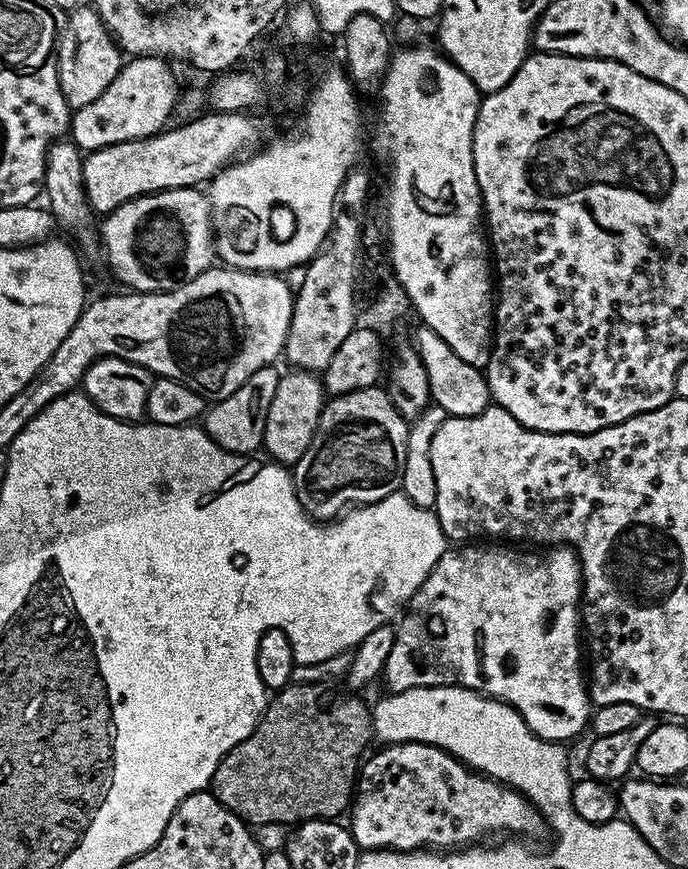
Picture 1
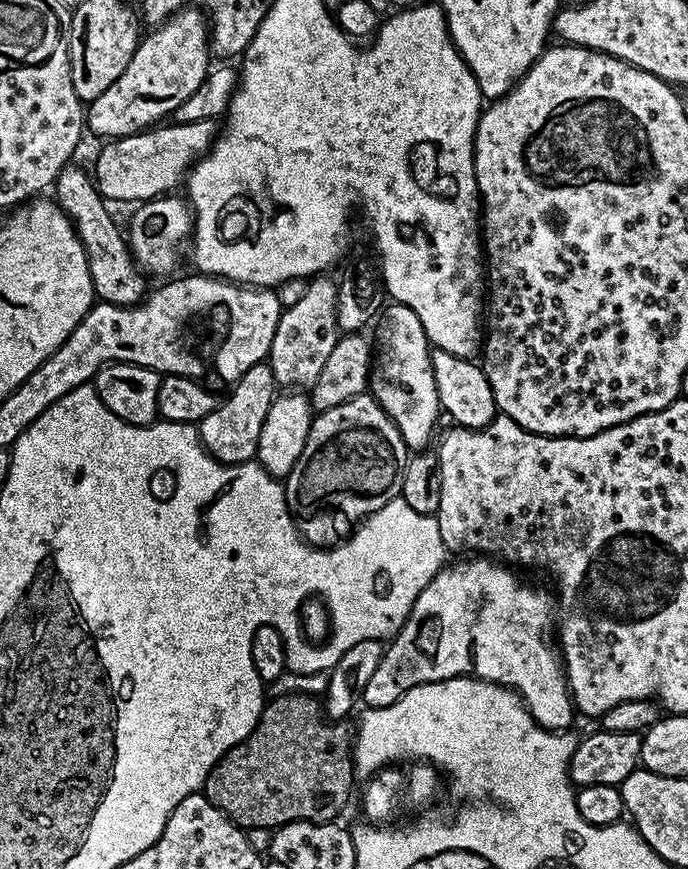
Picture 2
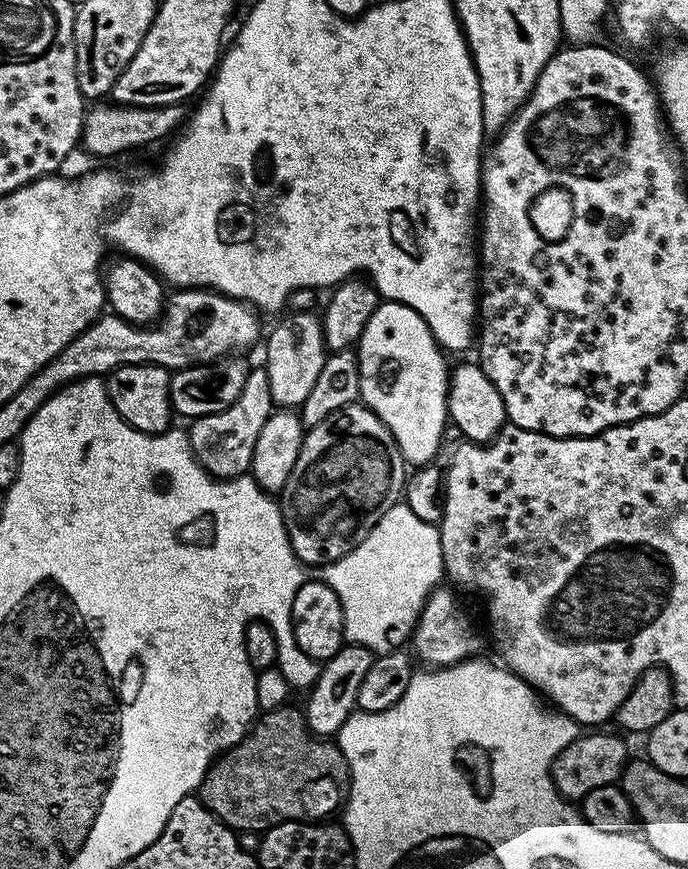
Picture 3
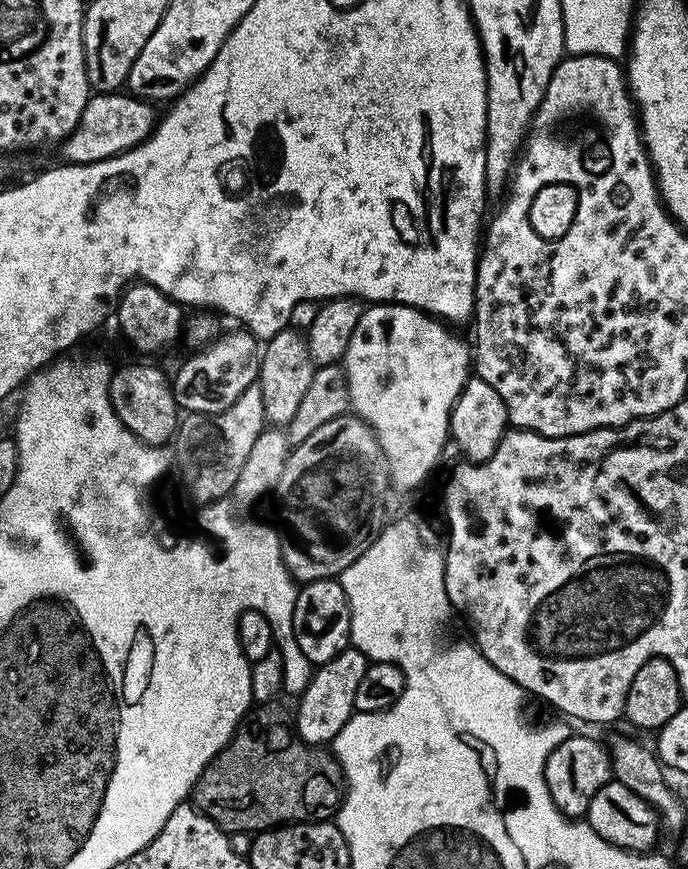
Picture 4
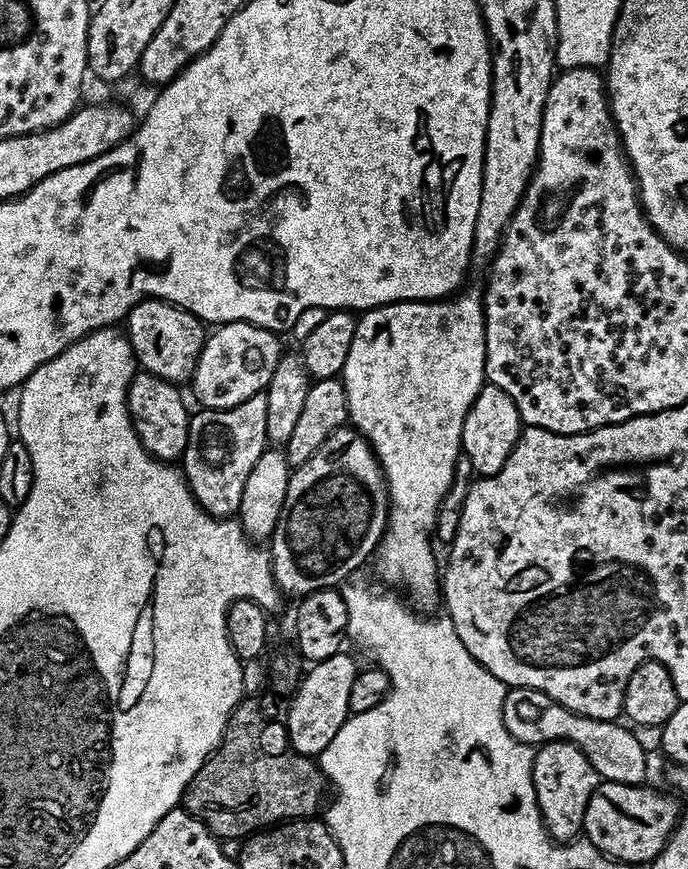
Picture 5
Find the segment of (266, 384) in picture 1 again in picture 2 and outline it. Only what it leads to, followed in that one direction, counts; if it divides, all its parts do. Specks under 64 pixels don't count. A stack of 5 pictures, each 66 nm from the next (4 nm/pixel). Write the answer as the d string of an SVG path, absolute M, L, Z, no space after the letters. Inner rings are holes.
M265 362L246 370L246 374L231 385L229 392L232 393L225 400L221 399L216 409L198 421L200 440L215 460L223 464L245 464L255 457L258 434L262 434L262 422L277 395L278 385L272 368Z

